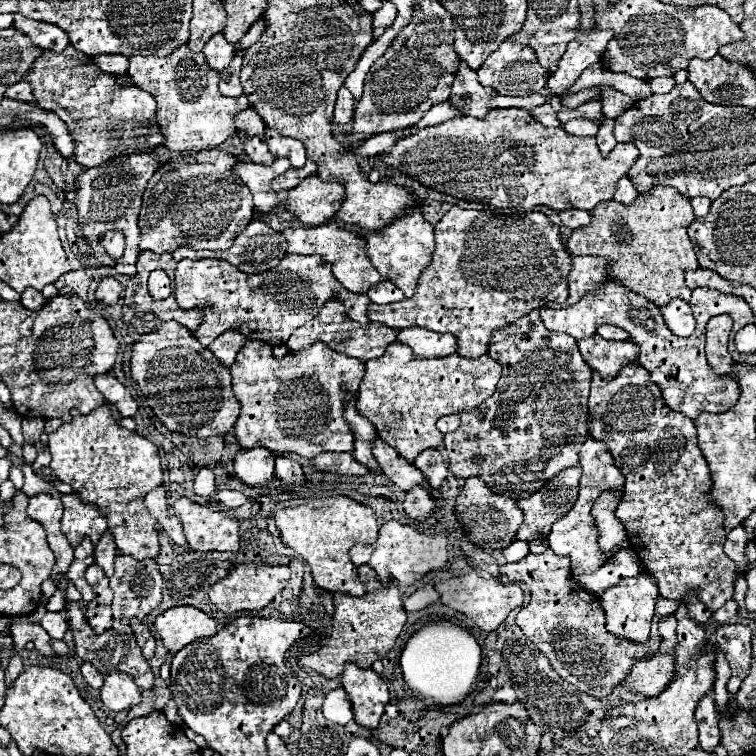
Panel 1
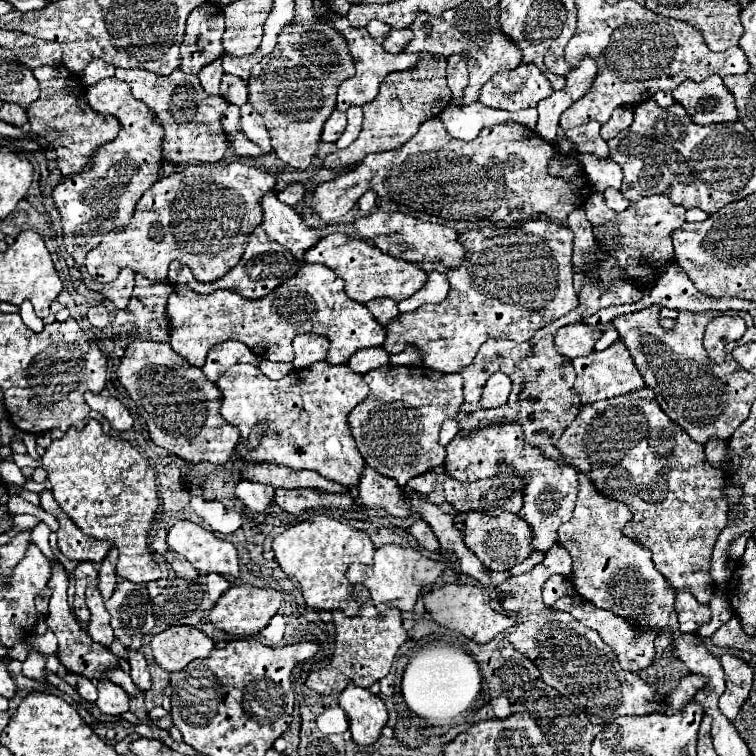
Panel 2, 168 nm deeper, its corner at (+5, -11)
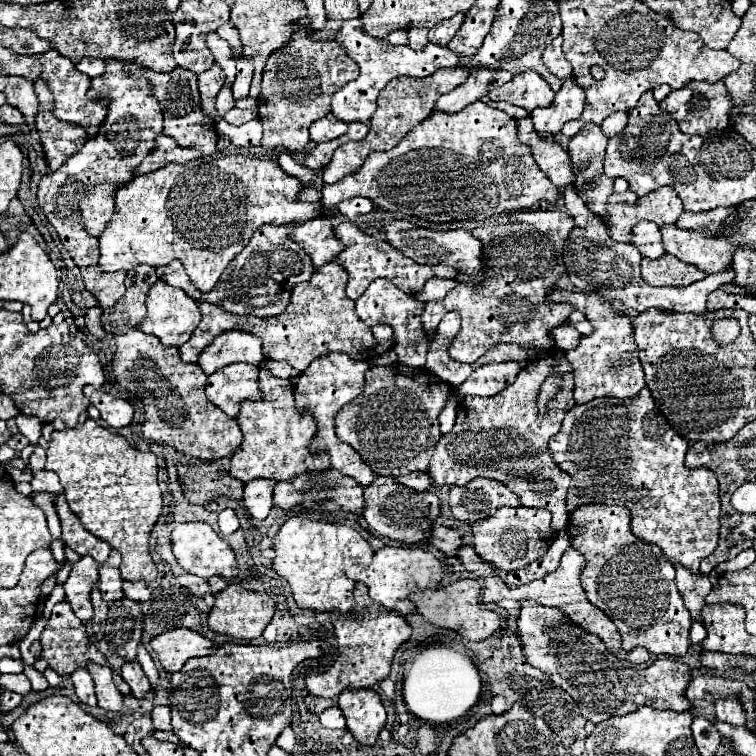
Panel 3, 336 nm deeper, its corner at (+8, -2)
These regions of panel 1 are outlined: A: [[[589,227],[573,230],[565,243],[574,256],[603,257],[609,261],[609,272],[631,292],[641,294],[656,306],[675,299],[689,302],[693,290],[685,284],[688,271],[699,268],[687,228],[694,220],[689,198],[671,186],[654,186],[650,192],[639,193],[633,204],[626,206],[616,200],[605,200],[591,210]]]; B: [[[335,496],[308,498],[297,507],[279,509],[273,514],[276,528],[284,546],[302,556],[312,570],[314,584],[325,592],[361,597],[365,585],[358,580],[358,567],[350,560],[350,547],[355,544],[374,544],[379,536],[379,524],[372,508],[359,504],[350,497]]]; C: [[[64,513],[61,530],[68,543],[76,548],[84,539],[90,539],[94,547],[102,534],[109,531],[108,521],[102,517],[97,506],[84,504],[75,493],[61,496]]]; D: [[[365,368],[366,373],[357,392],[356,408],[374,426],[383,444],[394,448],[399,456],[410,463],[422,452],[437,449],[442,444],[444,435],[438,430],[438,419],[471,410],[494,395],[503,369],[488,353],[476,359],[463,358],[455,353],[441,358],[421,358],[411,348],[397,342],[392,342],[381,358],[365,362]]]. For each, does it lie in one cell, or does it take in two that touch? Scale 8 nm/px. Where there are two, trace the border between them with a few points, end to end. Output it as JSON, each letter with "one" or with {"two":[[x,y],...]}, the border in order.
{"A":"one","B":"one","C":"one","D":"one"}

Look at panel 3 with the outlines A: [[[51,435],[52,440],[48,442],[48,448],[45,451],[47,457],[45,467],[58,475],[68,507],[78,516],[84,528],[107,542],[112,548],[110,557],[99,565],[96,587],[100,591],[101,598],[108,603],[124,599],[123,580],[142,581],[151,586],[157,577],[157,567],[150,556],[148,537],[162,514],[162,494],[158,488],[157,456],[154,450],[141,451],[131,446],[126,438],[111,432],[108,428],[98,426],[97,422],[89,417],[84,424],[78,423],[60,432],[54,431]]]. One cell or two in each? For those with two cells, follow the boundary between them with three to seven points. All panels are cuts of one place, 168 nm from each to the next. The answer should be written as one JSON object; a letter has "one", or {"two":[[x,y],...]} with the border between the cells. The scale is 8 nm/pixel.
{"A":{"two":[[112,549],[114,548],[120,555],[119,572],[123,579]]}}

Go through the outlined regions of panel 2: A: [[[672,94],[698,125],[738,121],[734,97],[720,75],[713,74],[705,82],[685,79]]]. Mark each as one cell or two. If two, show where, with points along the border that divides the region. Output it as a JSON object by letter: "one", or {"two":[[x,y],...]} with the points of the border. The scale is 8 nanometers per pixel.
{"A":"one"}

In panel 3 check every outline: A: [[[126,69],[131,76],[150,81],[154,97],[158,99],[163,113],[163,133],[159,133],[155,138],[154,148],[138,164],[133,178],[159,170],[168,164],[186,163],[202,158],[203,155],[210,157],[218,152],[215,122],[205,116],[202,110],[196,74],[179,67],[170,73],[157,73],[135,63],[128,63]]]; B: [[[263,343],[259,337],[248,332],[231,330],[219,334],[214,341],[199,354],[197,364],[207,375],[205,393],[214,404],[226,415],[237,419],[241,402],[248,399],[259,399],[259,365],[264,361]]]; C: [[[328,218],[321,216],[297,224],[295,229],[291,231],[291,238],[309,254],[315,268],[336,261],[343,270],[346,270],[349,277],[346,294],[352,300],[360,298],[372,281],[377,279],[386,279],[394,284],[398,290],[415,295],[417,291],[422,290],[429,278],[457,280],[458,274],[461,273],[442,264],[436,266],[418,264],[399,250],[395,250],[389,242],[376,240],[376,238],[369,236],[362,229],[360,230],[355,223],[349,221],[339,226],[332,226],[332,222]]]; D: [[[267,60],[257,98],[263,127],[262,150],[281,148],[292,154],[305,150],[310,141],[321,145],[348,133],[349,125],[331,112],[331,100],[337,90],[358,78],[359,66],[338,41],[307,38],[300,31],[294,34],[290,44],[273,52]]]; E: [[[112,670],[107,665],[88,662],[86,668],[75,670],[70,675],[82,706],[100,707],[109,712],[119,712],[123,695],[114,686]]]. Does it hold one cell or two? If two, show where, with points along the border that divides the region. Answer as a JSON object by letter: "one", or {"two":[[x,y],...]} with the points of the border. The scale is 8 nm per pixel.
{"A":{"two":[[163,133],[169,135],[180,146],[198,149],[203,154]]},"B":{"two":[[258,366],[251,363],[234,362],[223,365],[207,376]]},"C":{"two":[[335,226],[333,234],[342,244],[342,250],[335,257],[336,260]]},"D":{"two":[[330,112],[317,119],[308,128],[310,140]]},"E":{"two":[[86,668],[93,681],[97,706]]}}

